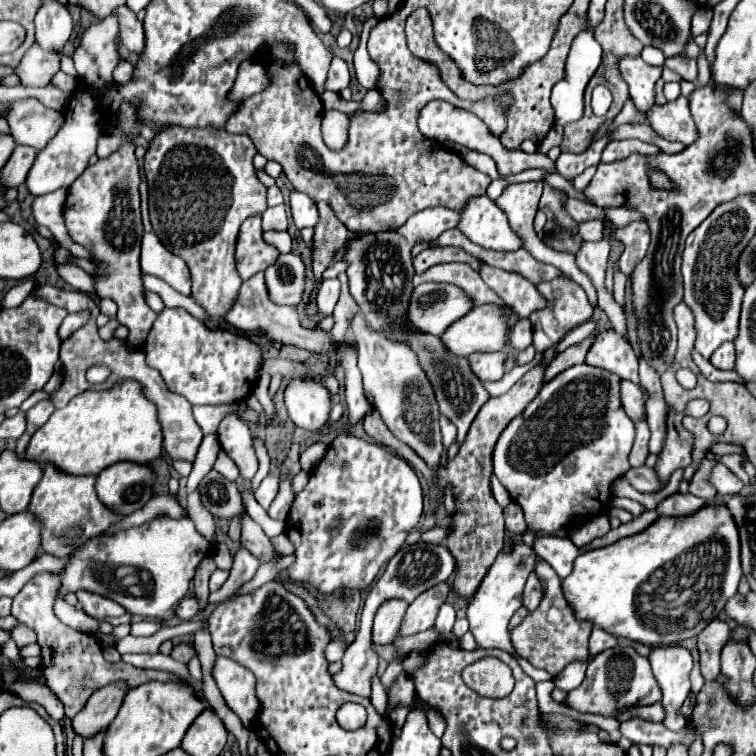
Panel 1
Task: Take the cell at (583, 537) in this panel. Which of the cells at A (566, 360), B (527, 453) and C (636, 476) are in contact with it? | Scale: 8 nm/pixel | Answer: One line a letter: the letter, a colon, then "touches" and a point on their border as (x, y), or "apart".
A: apart
B: touches (593, 516)
C: apart

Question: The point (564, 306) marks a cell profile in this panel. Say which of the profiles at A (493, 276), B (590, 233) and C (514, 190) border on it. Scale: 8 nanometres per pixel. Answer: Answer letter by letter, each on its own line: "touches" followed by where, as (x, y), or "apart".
A: touches (545, 299)
B: apart
C: touches (582, 288)

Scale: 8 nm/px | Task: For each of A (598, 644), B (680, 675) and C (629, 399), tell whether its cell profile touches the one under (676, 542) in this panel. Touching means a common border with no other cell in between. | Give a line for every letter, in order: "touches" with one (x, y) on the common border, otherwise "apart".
A: touches (607, 631)
B: touches (666, 645)
C: apart

